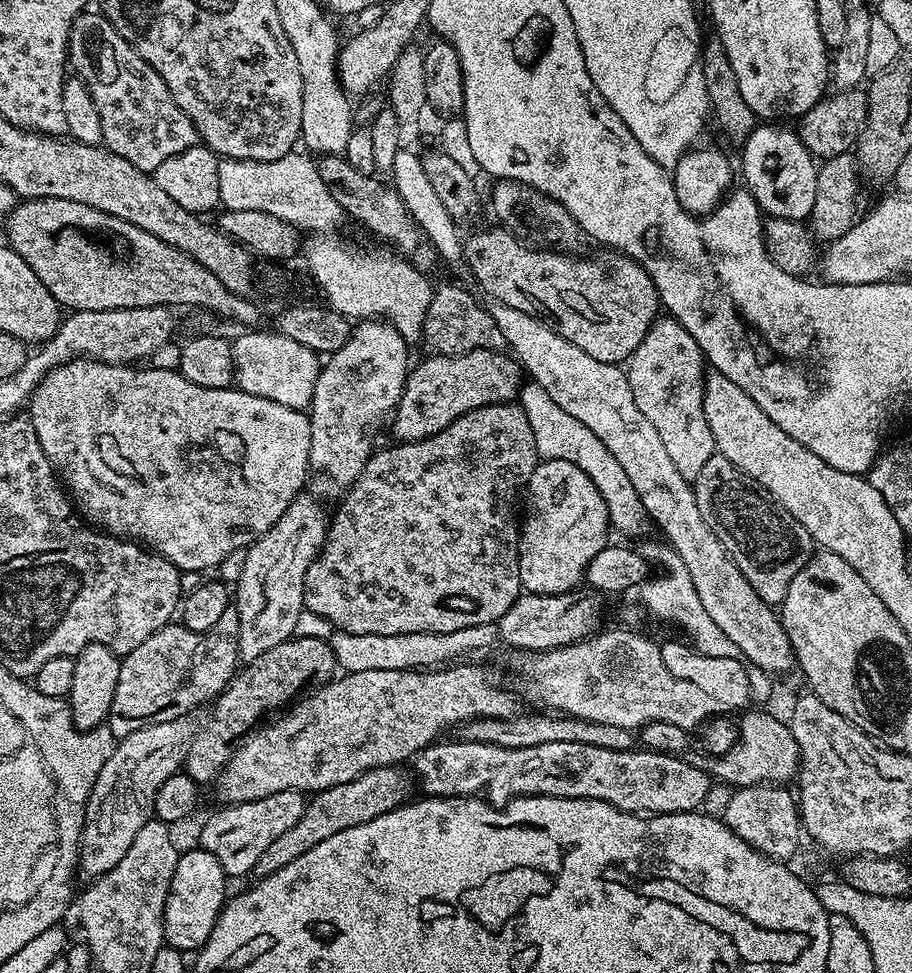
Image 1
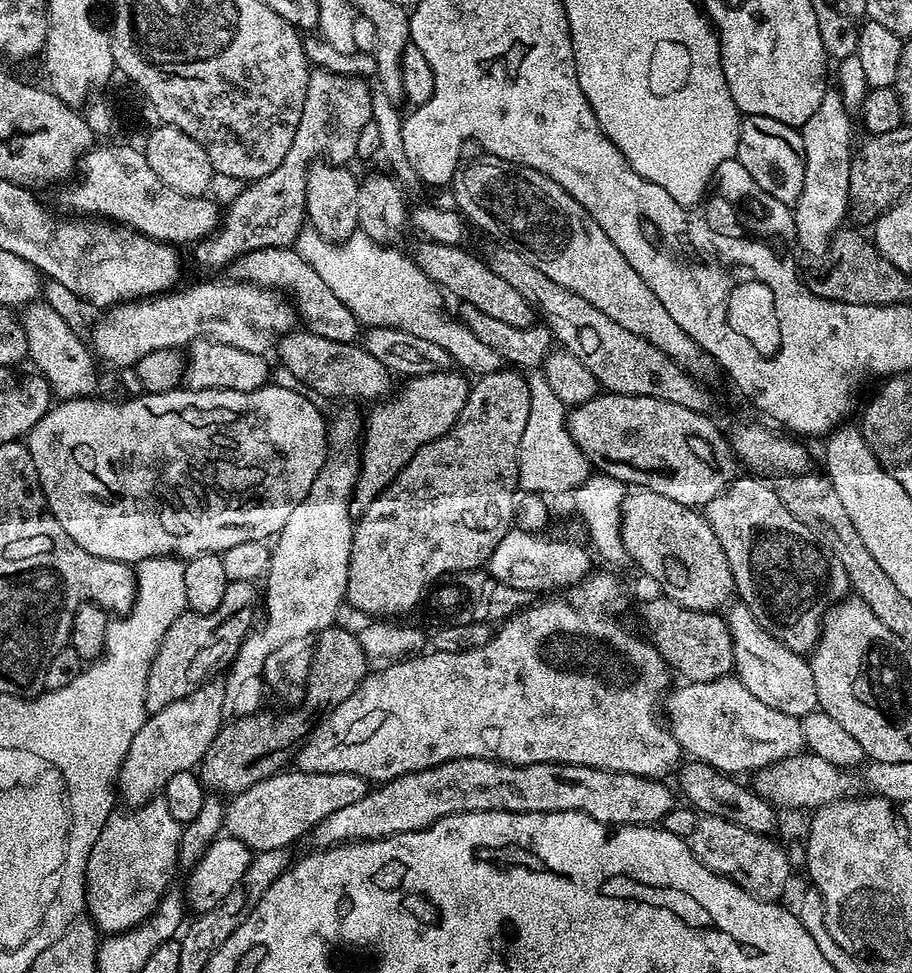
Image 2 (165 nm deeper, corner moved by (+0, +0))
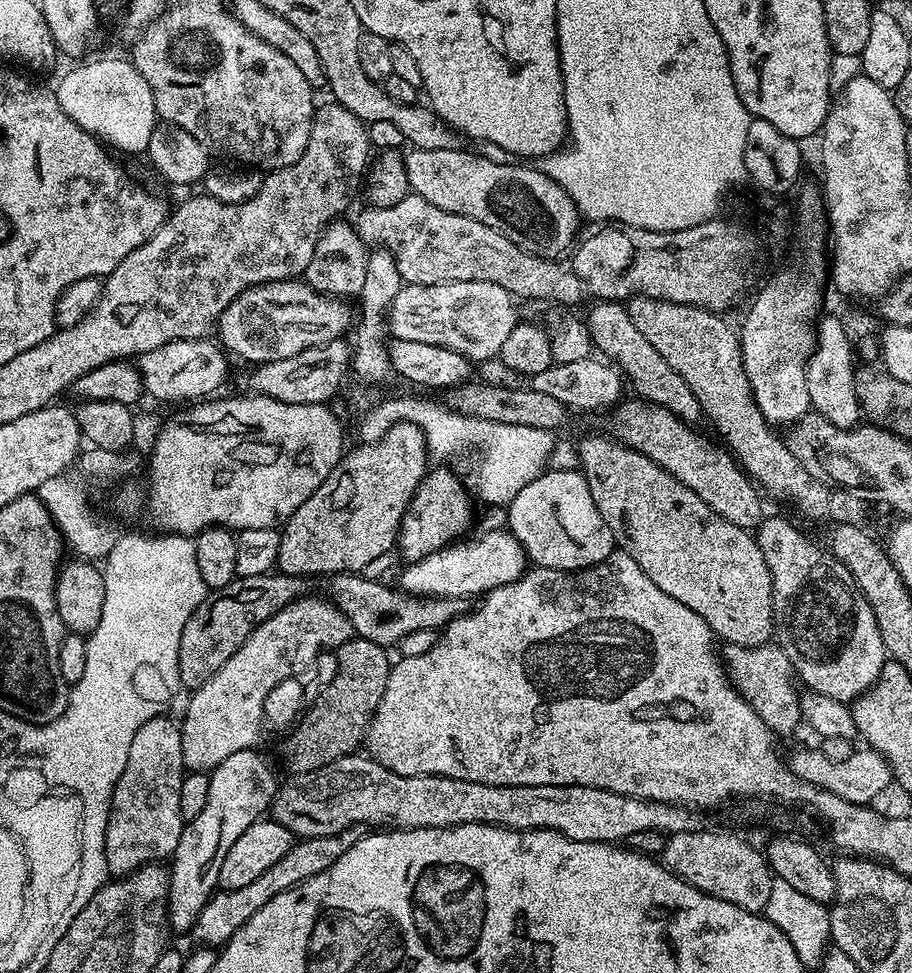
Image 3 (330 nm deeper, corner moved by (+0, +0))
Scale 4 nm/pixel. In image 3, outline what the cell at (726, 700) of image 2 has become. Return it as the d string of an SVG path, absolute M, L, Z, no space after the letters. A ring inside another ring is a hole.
M869 746L857 747L844 760L832 760L819 747L804 748L790 756L790 767L794 775L832 794L838 794L851 804L871 805L893 783L892 767L881 753Z

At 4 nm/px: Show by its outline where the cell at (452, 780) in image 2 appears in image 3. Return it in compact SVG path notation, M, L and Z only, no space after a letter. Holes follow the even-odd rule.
M357 826L342 830L338 834L322 834L297 839L290 850L282 854L282 858L278 858L278 862L274 862L270 870L263 872L259 878L254 878L254 882L242 886L239 890L220 890L213 894L206 902L206 906L202 906L202 914L198 914L196 925L192 927L190 933L191 939L196 939L195 943L200 946L227 944L228 939L239 928L250 922L250 918L254 918L254 914L258 914L258 910L262 910L266 902L270 902L270 898L298 886L304 880L314 878L314 874L322 874L322 870L330 870L330 866L334 866L334 862L338 862L338 858L342 858L342 854L346 854L346 850L350 850L350 846L358 843L364 835L366 835L365 829Z

